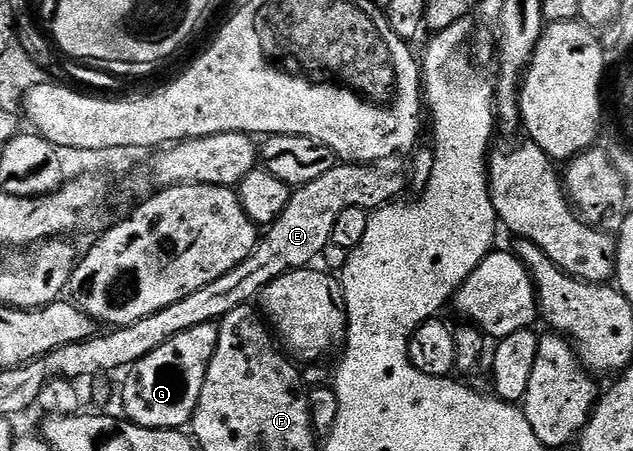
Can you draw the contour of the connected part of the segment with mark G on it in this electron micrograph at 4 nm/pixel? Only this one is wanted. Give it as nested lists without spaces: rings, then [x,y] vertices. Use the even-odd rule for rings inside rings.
[[[215,323],[194,326],[194,330],[186,330],[170,338],[166,346],[158,346],[154,354],[146,354],[146,358],[127,369],[125,376],[128,377],[120,392],[126,419],[143,428],[180,430],[191,425],[202,386],[206,382],[208,367],[218,346],[219,333],[219,327]]]

